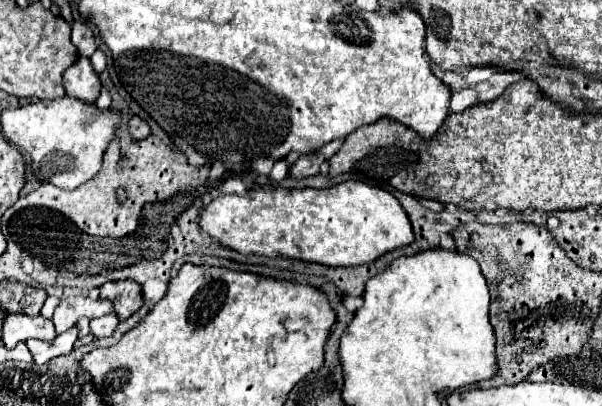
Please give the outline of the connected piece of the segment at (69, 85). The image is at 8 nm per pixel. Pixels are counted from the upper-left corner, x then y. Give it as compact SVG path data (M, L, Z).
M78 58L74 62L74 66L68 68L64 72L62 84L64 84L66 96L76 98L76 100L86 102L86 104L94 104L96 98L100 96L100 88L102 88L100 78L92 70L88 58Z

